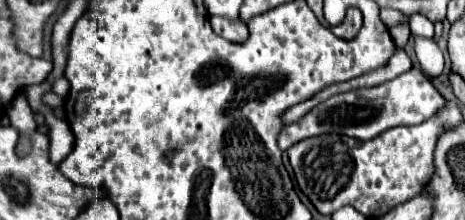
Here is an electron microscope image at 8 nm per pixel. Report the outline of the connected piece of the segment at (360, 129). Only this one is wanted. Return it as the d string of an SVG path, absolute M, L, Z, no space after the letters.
M410 69L408 73L404 73L404 75L400 75L400 77L392 79L392 81L386 81L382 85L376 85L376 87L370 87L370 89L364 87L364 89L354 89L354 91L348 91L348 93L340 93L340 95L334 95L328 101L316 105L300 121L282 127L282 131L278 135L278 147L282 151L288 151L292 145L296 145L296 143L300 143L300 141L304 141L308 137L316 137L316 135L324 135L324 133L338 133L338 135L354 137L358 141L368 141L368 139L378 137L380 133L384 133L390 127L420 125L422 121L432 117L438 109L442 109L442 105L444 105L444 97L436 91L436 87L430 83L430 79L420 69Z

